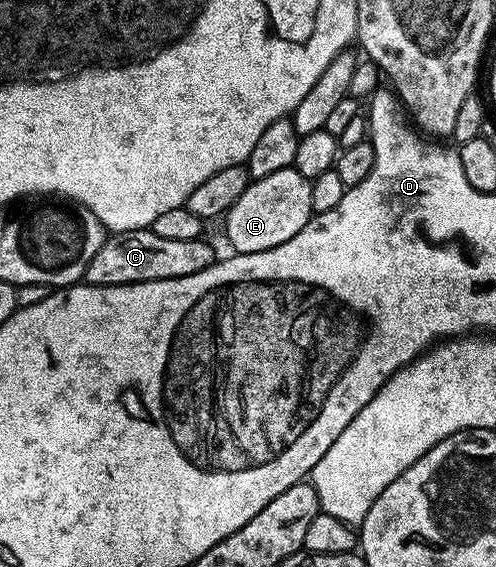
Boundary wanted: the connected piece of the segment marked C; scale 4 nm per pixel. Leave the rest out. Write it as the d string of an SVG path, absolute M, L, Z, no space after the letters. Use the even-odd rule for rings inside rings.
M139 228L109 235L102 250L98 250L94 258L90 258L90 266L86 266L83 283L118 286L141 284L151 280L186 278L186 274L198 274L198 270L206 270L218 259L218 253L206 241L204 238L190 242L162 238L159 234L154 234L151 228Z

